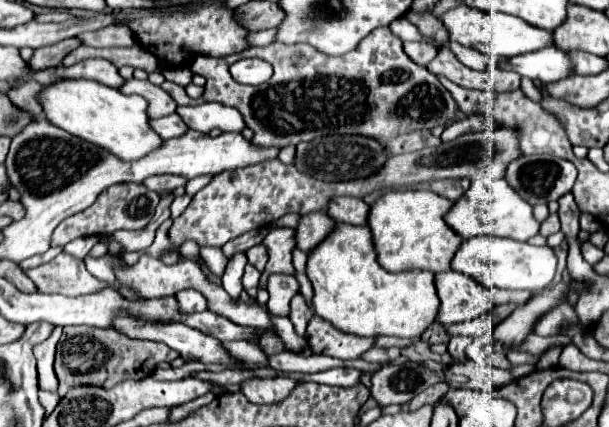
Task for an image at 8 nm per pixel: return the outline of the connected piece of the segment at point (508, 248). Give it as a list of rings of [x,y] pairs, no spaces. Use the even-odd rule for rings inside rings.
[[[496,236],[466,238],[452,258],[452,270],[474,278],[486,288],[508,290],[542,290],[556,274],[556,254],[548,246],[530,246],[526,242],[514,242]]]

